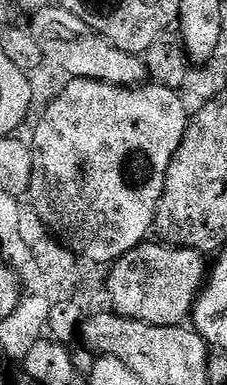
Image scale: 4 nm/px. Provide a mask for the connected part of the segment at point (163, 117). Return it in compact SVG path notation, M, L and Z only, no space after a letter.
M74 78L66 83L61 90L61 95L42 112L41 119L38 120L37 127L33 130L33 138L31 137L33 171L27 198L31 205L38 210L39 216L45 222L50 233L60 239L79 259L89 264L93 264L91 262L112 264L146 241L154 229L157 221L157 205L163 196L163 184L167 180L167 168L185 135L187 113L180 93L176 89L163 85L116 86L106 82L96 82L94 78Z

